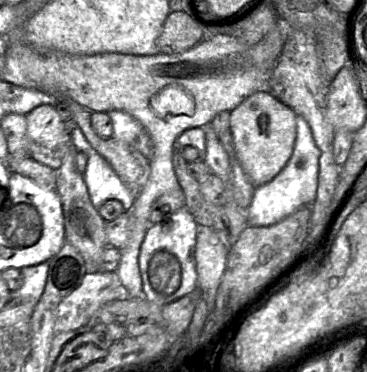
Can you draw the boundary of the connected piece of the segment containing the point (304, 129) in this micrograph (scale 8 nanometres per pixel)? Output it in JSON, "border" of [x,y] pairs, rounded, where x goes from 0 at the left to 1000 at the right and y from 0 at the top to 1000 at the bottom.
{"border":[[[807,312],[807,376],[798,411],[766,462],[730,495],[698,503],[687,543],[673,559],[676,605],[736,608],[804,573],[826,554],[845,554],[861,532],[869,476],[872,406],[858,387],[834,323]]]}

